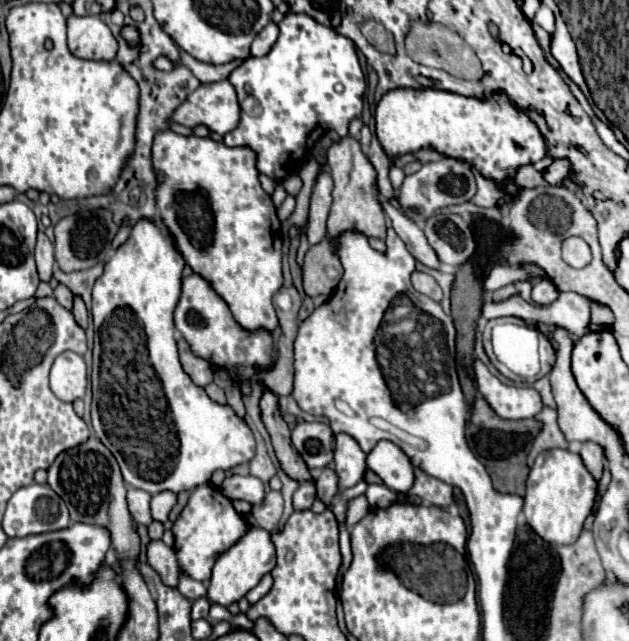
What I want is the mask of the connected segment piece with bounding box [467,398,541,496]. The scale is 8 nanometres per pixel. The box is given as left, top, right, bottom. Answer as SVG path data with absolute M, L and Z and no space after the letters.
M483 398L475 400L475 406L469 416L467 424L467 440L471 450L479 456L479 460L487 460L487 472L495 484L495 490L505 492L505 494L525 494L525 480L529 474L527 466L527 452L531 450L531 428L533 428L533 438L541 430L539 420L517 420L517 432L515 432L515 422L499 418L493 408Z

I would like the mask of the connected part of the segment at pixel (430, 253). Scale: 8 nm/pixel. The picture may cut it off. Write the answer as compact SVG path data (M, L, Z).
M381 202L381 208L383 208L383 212L391 218L393 230L395 230L397 236L405 242L407 250L415 256L415 260L423 262L423 264L429 266L429 268L439 268L441 264L439 264L439 260L437 260L437 254L435 254L435 250L429 246L423 230L421 230L415 222L411 222L407 216L403 216L403 214L401 214L395 206L391 206L389 202Z

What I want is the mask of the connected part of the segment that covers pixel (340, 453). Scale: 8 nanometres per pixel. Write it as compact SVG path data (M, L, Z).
M337 434L337 448L335 448L335 472L339 476L339 492L345 488L355 486L365 472L365 454L359 444L347 436Z

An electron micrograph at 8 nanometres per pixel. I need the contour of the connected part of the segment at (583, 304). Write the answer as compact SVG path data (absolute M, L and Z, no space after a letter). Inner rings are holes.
M561 292L559 298L547 306L531 306L527 304L525 300L521 300L519 296L513 296L511 300L507 302L485 302L483 306L483 318L491 320L491 318L499 318L499 316L517 316L521 320L525 320L527 324L549 324L549 326L555 326L555 328L565 328L571 336L583 336L589 332L589 324L591 324L591 302L585 298L585 296L579 296L579 294L573 294L573 292Z

